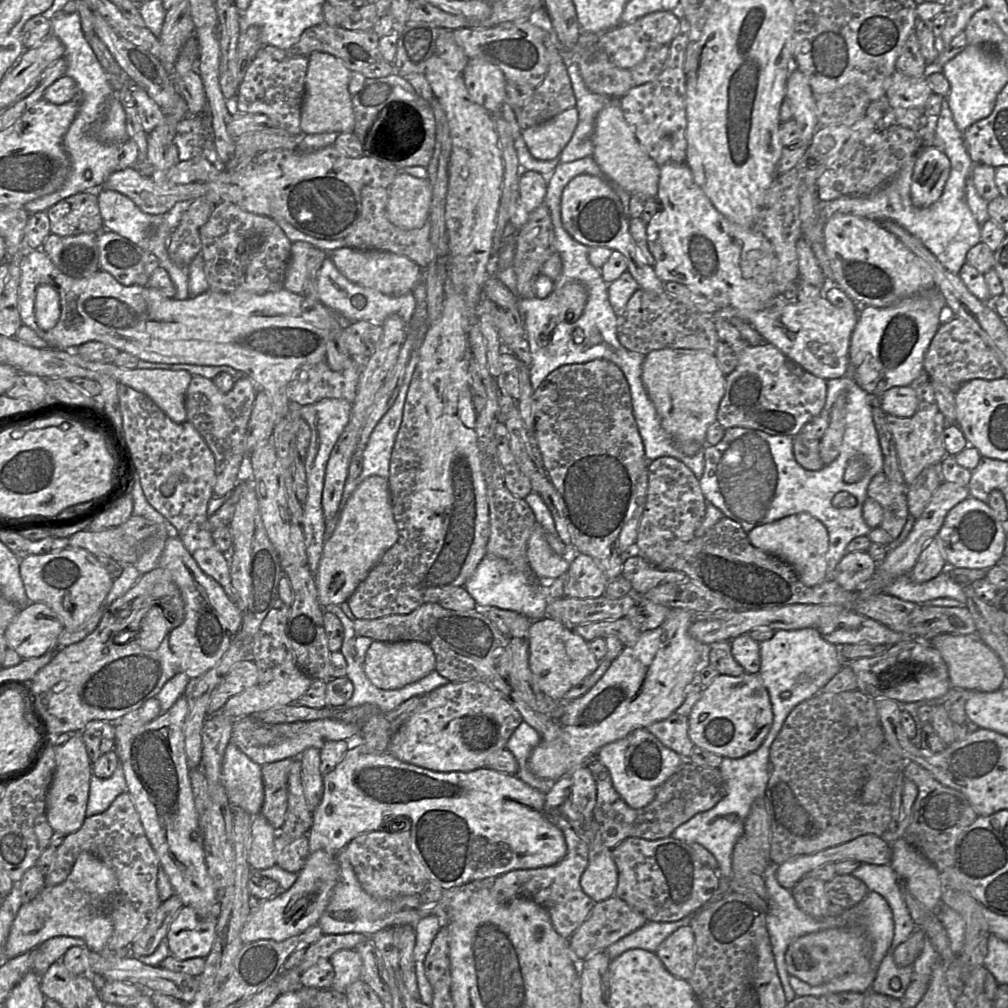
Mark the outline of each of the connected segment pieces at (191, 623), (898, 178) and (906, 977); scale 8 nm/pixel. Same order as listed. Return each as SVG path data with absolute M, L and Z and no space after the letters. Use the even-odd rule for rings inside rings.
M177 535L166 539L158 567L170 572L184 603L184 621L167 634L168 642L180 671L195 679L219 663L241 628L242 612L222 586L200 569Z
M916 155L908 159L902 169L885 185L868 195L842 196L827 201L824 209L827 220L834 213L862 216L879 223L887 220L896 221L923 245L950 272L958 274L966 263L967 252L981 242L981 226L973 216L965 198L957 198L954 202L953 176L955 170L950 168L949 177L939 199L926 208L918 208L911 200L911 181Z
M887 953L877 970L870 991L901 1001L912 980L913 972L913 964L899 967L892 953Z

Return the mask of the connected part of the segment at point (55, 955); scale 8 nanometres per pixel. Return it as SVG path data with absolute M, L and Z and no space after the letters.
M57 936L34 948L34 969L39 977L59 960L71 947L84 947L85 942L76 937Z

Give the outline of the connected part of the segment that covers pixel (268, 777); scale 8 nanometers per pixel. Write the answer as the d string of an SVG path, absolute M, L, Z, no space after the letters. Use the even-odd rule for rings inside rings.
M294 758L265 764L261 766L264 784L264 801L262 814L274 829L280 829L287 811L287 781Z

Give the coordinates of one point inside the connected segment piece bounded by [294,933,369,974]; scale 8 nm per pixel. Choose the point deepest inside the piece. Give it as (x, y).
(328, 944)

